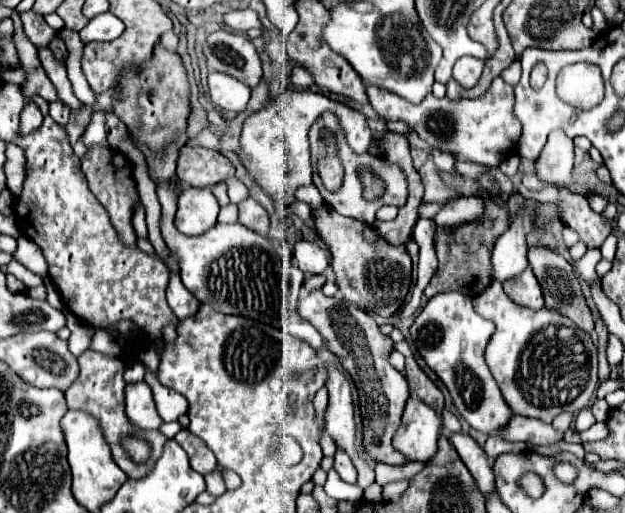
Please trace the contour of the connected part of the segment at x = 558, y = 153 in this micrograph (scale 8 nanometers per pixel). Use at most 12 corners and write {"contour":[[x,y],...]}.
{"contour":[[564,131],[548,135],[538,175],[578,195],[592,189],[572,181],[574,145]]}

